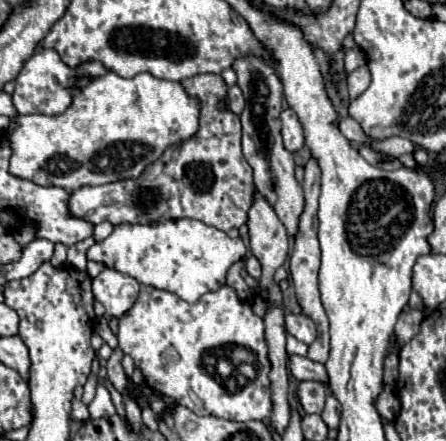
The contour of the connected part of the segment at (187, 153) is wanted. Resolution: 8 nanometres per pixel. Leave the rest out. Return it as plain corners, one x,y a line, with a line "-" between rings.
195,75
189,79
181,81
185,91
191,97
201,99
201,117
199,117
199,131
185,141
179,147
171,147
163,153
161,159
157,159
153,165
149,165
143,175
137,181
117,181
117,183
107,183
101,187
81,187
73,191
69,199
69,211
75,217
87,219
91,223
103,223
109,221
113,225
119,223
141,223
143,217
145,221
167,221
167,219
197,219
203,221
211,227
217,227
221,231
229,231
233,227
241,227
247,221
247,209
251,207
253,201
253,169
249,163
245,163
245,157
241,155
241,119
227,111
219,109
221,99
227,95
227,85
221,79
221,75

